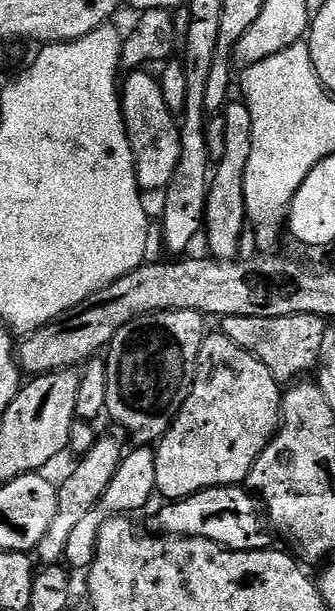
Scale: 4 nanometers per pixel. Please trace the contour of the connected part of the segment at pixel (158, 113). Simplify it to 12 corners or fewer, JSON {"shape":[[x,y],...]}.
{"shape":[[130,71],[121,111],[142,191],[162,191],[181,153],[160,81]]}

